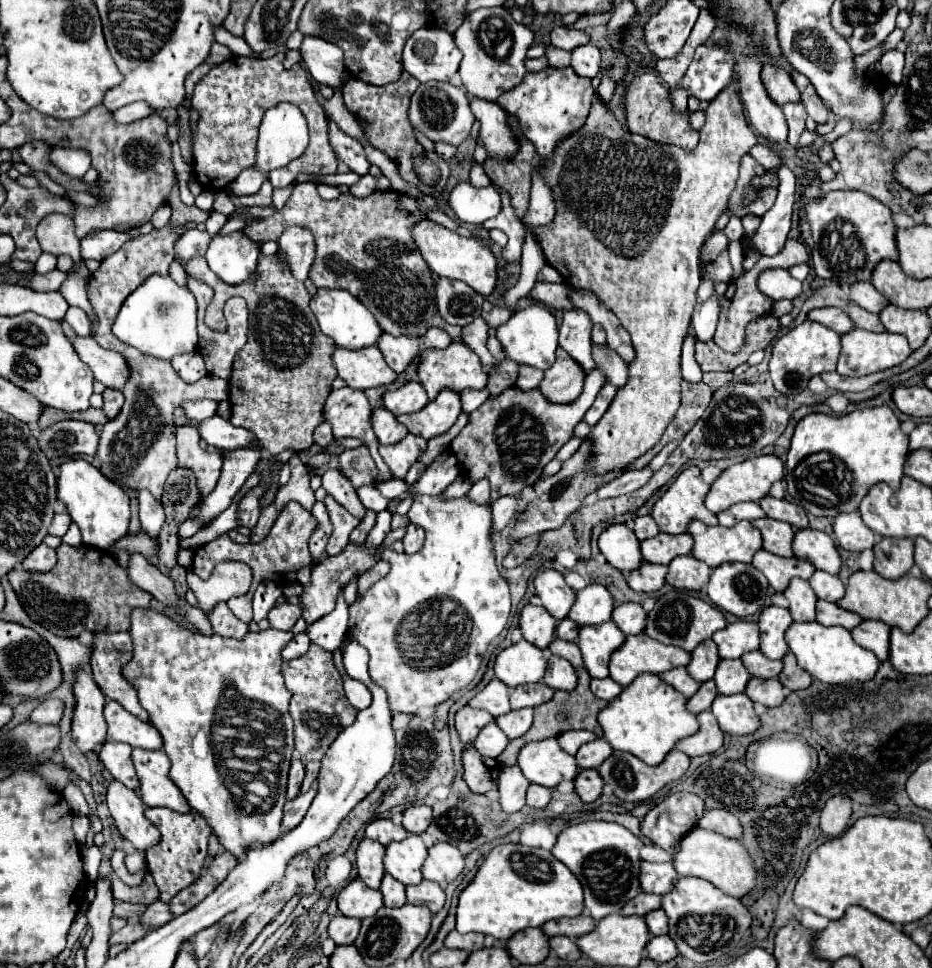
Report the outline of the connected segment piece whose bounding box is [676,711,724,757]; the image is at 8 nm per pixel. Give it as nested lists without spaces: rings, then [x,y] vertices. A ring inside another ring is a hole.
[[[702,711],[702,715],[698,715],[698,721],[700,721],[700,731],[676,743],[676,749],[686,753],[688,757],[716,753],[724,745],[724,733],[718,727],[718,721],[712,715],[712,711]]]

